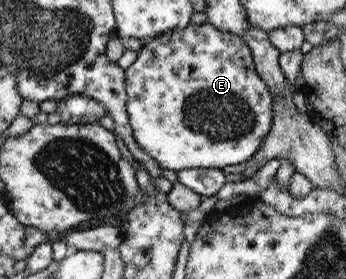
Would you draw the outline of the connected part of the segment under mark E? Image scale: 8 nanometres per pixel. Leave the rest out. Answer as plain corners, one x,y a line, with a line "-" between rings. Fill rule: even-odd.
207,22
199,25
187,24
185,28
175,28
167,33
155,35
153,39
146,39
142,43
138,51
138,55
135,61
129,65
125,72
125,107
129,126
131,126
131,136
135,144
141,148
144,152
147,152
147,156
153,158
154,163
152,168
160,168
165,170
173,170
177,173
183,169
197,169
197,168
211,168
220,169
225,166
236,165
239,163
246,163
259,149
263,137
269,133
270,125
272,124
272,111
271,102
272,97
265,86
265,82
259,78
259,74
255,72
255,66
252,62
251,52
245,45
245,42
241,37
231,34
231,32
222,32
215,29

